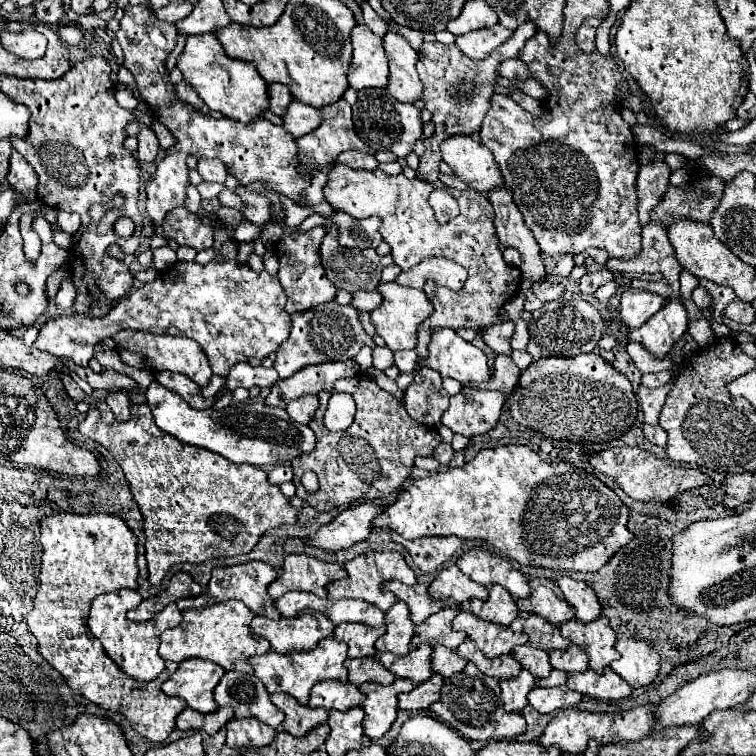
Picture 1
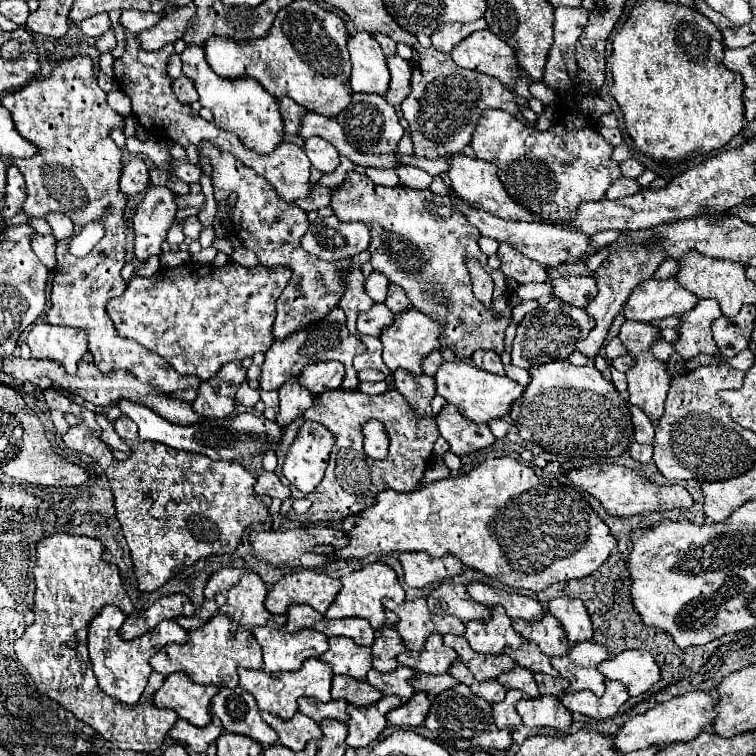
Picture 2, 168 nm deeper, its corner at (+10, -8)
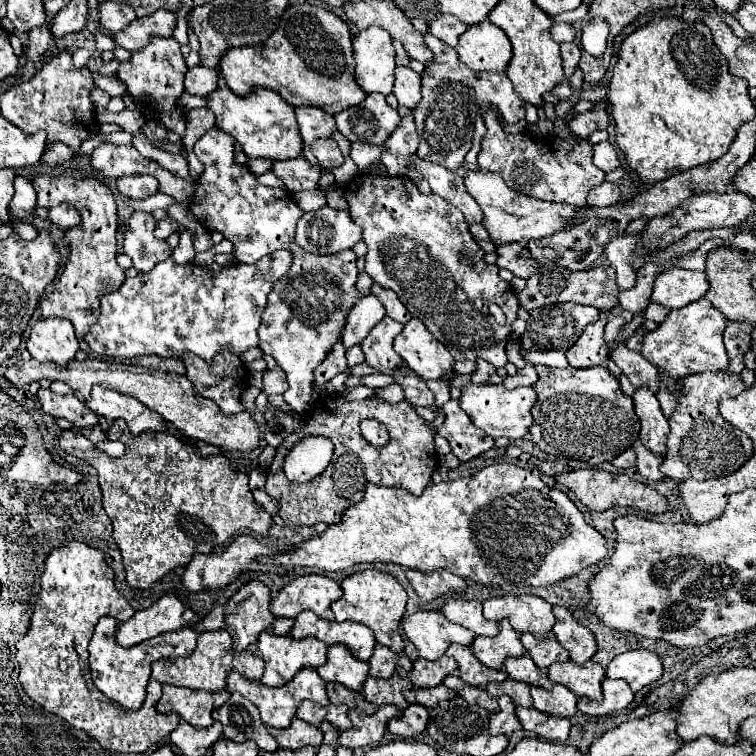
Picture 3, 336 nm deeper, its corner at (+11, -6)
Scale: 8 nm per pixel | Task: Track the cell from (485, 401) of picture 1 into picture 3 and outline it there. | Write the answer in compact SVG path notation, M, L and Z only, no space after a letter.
M448 400L442 408L446 412L446 422L438 428L438 434L450 442L458 460L468 462L494 446L494 438L488 438L488 434L472 424L458 400Z

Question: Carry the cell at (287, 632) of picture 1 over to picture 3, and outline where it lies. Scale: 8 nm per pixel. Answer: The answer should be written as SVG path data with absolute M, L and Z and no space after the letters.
M264 632L258 638L258 650L266 662L262 682L266 686L284 686L298 670L322 666L326 662L328 646L318 638L296 640L292 636Z

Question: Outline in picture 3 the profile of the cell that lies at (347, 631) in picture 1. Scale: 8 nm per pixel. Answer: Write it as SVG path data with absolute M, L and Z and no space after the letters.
M330 646L328 648L328 660L324 666L318 668L318 674L326 682L340 682L356 692L362 690L362 684L368 676L368 662L360 662L358 658L352 658L352 652L346 646Z

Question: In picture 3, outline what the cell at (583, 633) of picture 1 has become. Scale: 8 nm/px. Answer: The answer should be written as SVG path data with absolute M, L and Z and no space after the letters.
M572 660L556 662L556 666L548 668L548 678L556 684L564 684L576 696L602 700L604 668L594 660L588 660L584 666L576 666Z

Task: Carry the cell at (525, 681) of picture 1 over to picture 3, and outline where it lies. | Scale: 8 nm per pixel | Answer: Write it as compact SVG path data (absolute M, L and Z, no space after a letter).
M504 694L498 698L498 712L490 714L490 734L512 734L520 730L520 720L514 714L514 702Z

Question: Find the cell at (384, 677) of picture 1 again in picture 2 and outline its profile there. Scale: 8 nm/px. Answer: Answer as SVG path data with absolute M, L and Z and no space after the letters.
M335 676L331 688L333 700L347 700L353 706L369 706L381 698L381 692L369 688L369 684L359 680L349 680L349 676Z

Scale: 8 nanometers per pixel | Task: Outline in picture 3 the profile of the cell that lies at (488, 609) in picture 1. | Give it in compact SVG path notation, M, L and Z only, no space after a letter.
M500 620L498 636L492 636L492 638L476 636L470 648L482 664L498 670L504 666L506 656L522 656L526 652L508 620Z

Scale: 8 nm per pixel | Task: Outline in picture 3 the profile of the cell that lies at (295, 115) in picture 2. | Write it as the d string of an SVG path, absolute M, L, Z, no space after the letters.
M314 106L294 108L294 114L298 122L298 132L306 144L312 144L318 138L330 138L336 130L334 118L328 112L318 110Z

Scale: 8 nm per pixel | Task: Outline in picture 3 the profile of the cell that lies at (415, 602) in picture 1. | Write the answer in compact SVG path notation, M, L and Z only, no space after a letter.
M420 610L416 614L404 616L400 628L406 634L406 638L416 646L420 658L426 658L426 660L440 658L452 642L470 646L472 640L476 638L476 634L472 634L470 630L458 624L448 622L436 610L430 610L430 612Z

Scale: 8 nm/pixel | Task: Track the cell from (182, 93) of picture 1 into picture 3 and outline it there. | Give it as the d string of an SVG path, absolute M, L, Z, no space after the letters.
M194 66L194 68L188 68L184 86L186 86L188 94L206 96L208 92L212 92L216 88L216 80L218 80L216 70L210 70L206 66Z

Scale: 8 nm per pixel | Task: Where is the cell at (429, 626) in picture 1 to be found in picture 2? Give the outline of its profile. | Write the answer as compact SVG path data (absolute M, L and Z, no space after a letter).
M429 636L423 652L407 652L401 656L403 666L413 668L419 674L447 674L449 666L455 664L457 652L443 646L443 636Z

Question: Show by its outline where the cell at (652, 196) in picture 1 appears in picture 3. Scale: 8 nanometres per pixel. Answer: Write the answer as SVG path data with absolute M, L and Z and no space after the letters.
M602 182L600 186L592 188L588 192L588 206L616 206L620 202L620 188L618 184L610 184L610 182Z

